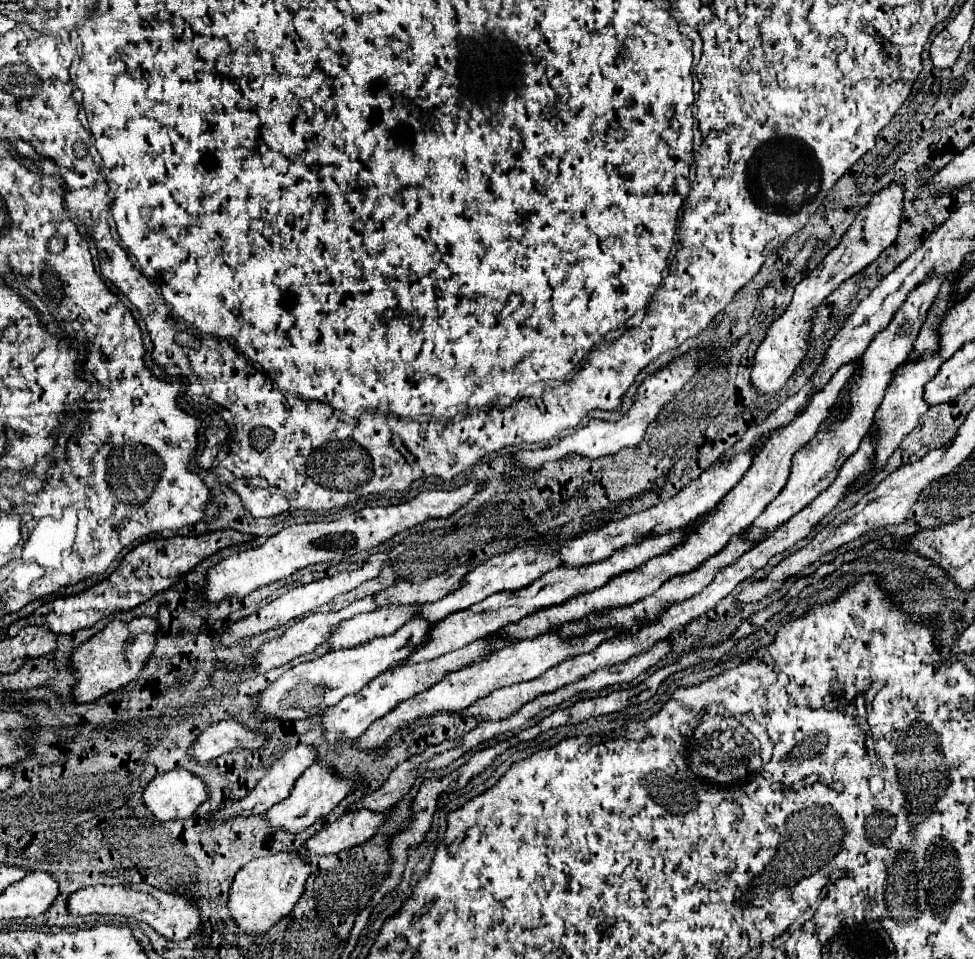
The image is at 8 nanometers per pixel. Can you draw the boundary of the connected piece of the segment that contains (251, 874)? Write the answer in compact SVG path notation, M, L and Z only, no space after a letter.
M278 853L244 865L236 873L228 897L228 911L236 927L246 935L264 935L274 923L292 911L294 903L304 891L308 873L310 865L306 861L300 861L294 853Z

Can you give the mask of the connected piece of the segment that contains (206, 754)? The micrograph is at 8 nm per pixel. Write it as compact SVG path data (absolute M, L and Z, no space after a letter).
M226 719L226 721L218 721L208 725L198 737L196 741L192 741L192 745L188 747L188 755L200 763L206 765L208 761L236 749L236 747L248 747L248 749L258 749L260 745L264 745L264 737L256 735L252 731L246 731L242 727L242 723L238 723L236 719Z

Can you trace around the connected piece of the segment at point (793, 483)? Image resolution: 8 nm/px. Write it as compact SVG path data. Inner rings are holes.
M930 277L928 281L924 281L924 285L914 289L912 295L908 295L908 301L898 309L896 317L890 321L888 329L884 329L884 333L878 333L874 337L872 345L862 355L864 373L860 373L860 389L856 389L856 393L852 393L852 413L848 413L848 421L844 421L844 425L838 425L836 429L832 429L832 437L828 437L828 441L820 441L820 445L816 445L816 449L802 449L802 451L794 453L790 477L788 477L784 489L764 509L764 513L752 523L752 527L742 535L746 541L750 541L752 545L758 545L766 537L770 537L784 521L788 521L792 515L796 515L800 509L804 509L804 505L808 505L808 501L812 501L812 497L816 497L816 493L824 491L832 483L832 477L836 477L836 469L840 469L840 465L846 461L846 457L852 455L852 451L856 451L860 447L860 441L870 431L870 427L874 423L874 415L884 399L884 391L888 387L888 381L892 379L892 369L896 369L896 365L900 365L900 361L904 361L904 357L908 357L908 349L912 349L912 341L916 339L920 325L924 323L926 311L932 305L936 293L940 291L940 281L944 281L944 277Z

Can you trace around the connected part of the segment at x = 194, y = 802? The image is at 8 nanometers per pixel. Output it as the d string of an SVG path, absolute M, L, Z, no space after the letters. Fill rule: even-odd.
M184 769L156 775L142 791L146 809L158 821L188 819L206 797L204 781Z

